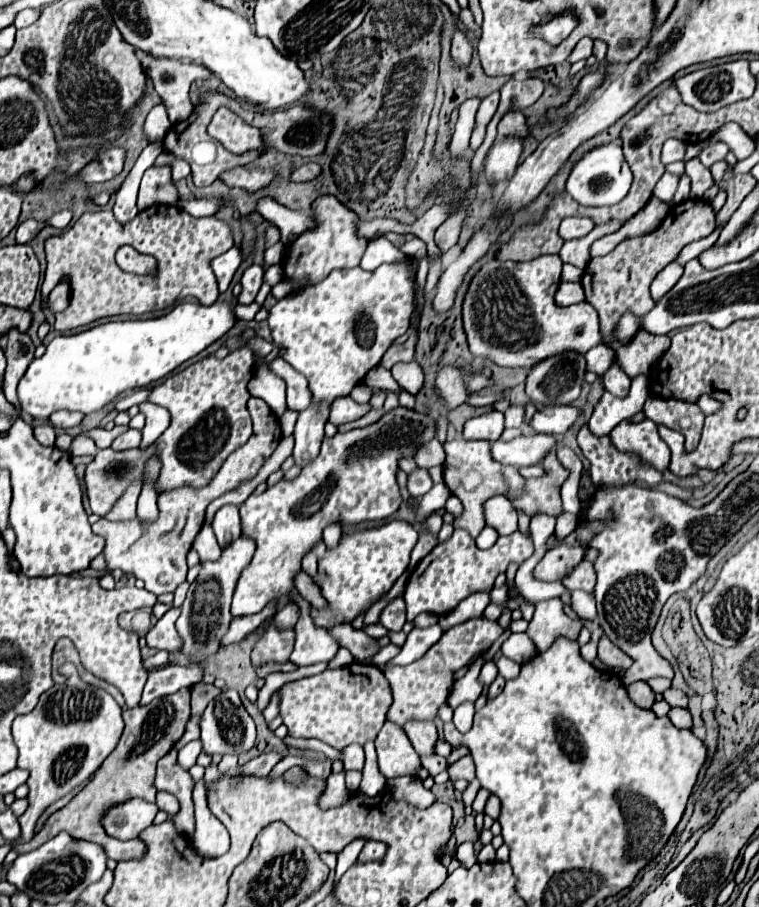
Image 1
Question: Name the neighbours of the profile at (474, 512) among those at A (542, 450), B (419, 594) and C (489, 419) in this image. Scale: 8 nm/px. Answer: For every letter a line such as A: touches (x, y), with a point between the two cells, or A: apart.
A: touches (493, 458)
B: touches (467, 532)
C: touches (475, 439)

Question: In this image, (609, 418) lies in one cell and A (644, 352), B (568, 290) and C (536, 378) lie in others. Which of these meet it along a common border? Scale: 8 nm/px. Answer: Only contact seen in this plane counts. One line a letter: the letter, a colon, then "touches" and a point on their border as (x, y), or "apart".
A: touches (639, 374)
B: apart
C: apart

